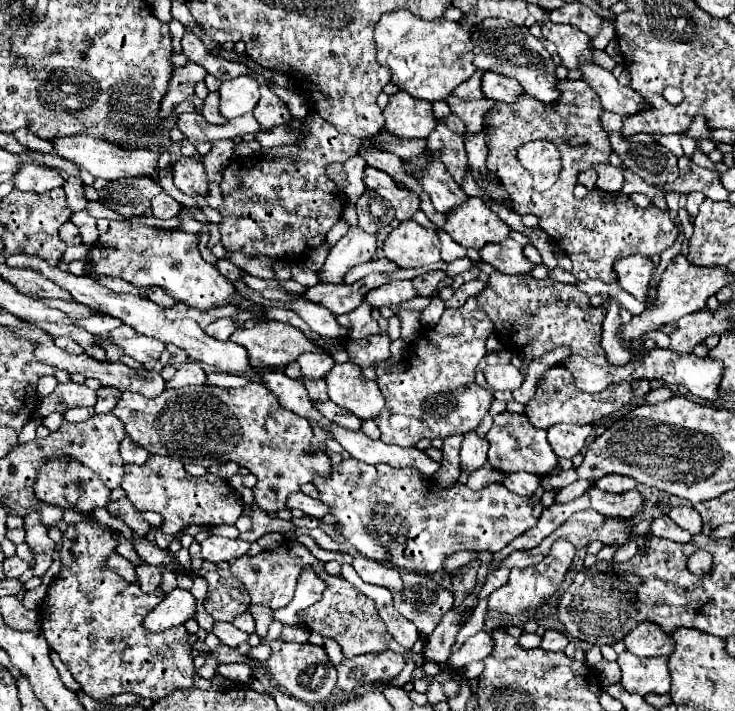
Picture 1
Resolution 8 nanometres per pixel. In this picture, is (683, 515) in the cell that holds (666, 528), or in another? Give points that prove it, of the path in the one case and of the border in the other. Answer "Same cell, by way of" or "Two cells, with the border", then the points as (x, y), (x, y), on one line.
Two cells, with the border (667, 513), (678, 526), (681, 526), (693, 535)

